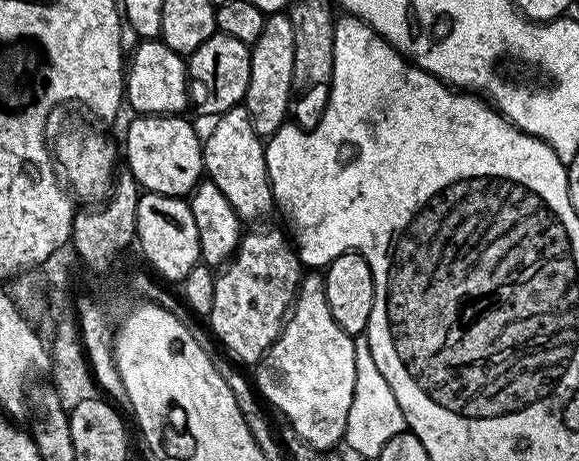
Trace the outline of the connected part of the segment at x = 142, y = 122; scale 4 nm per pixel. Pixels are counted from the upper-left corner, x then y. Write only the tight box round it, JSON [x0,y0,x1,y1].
[124,115,203,197]

